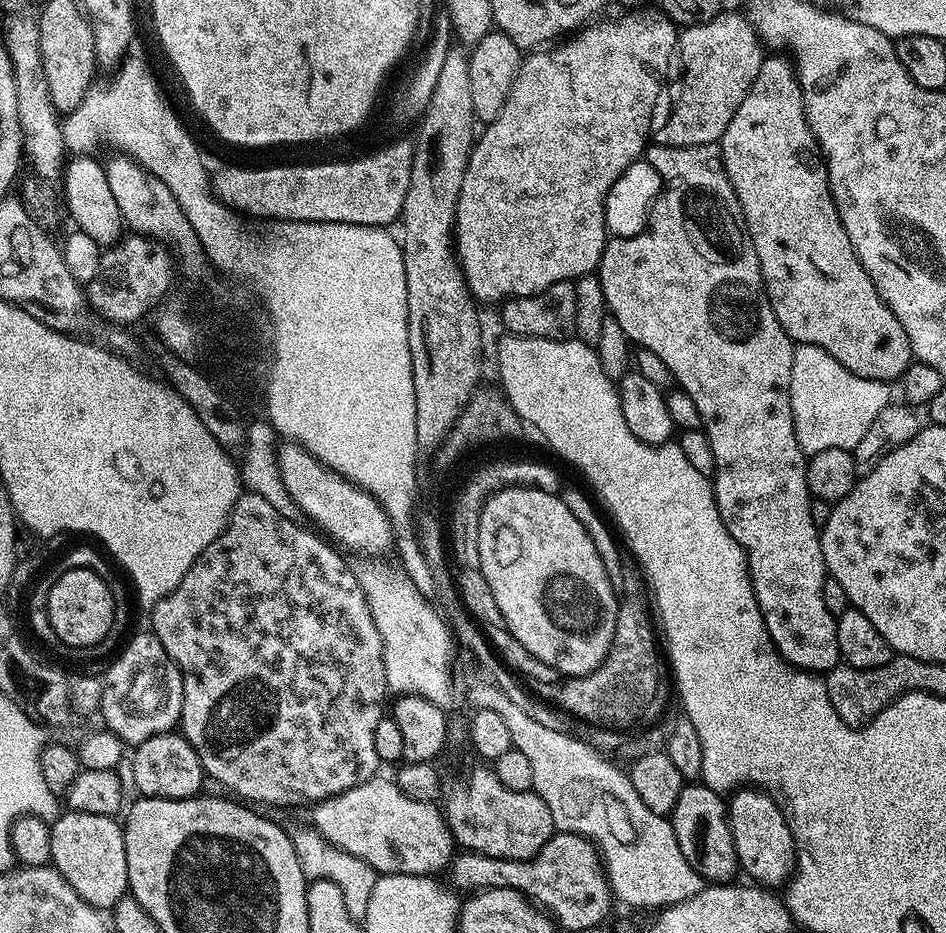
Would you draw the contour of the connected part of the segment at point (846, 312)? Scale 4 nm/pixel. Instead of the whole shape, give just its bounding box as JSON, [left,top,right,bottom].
[718,54,914,382]

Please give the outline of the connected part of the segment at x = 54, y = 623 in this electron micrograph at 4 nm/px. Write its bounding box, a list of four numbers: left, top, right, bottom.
[49,569,114,650]

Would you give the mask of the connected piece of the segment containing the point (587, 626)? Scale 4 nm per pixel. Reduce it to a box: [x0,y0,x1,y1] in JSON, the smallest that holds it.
[476,488,618,678]

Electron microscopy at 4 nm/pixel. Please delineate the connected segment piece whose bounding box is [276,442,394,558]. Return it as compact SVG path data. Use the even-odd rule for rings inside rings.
M281 443L276 450L276 464L280 467L280 477L293 505L299 511L301 508L313 520L311 523L324 533L329 541L339 545L345 553L365 552L368 555L365 557L376 558L379 552L393 547L392 523L388 521L384 508L369 492L357 484L350 483L333 468L327 468L321 460L311 456L300 444Z

